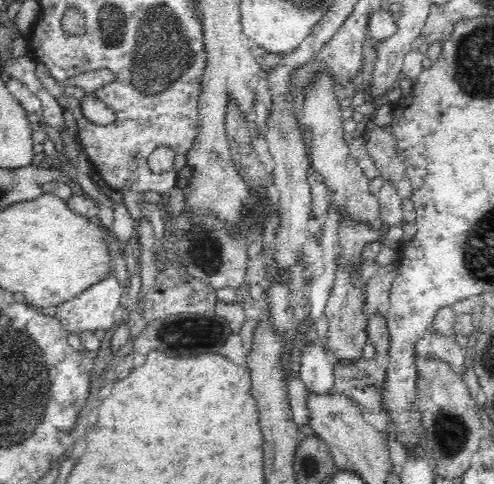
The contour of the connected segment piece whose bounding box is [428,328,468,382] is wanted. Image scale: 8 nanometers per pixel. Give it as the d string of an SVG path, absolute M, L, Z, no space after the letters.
M431 328L428 335L430 336L429 349L432 350L434 358L448 363L455 373L460 375L465 382L468 381L468 370L464 366L464 355L466 349L463 349L456 343L455 337L442 337L436 335L436 331Z

